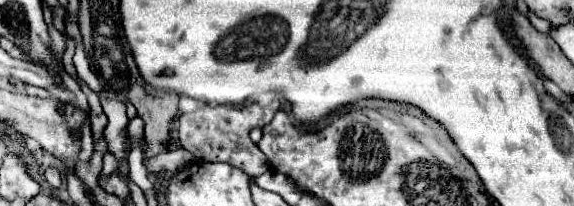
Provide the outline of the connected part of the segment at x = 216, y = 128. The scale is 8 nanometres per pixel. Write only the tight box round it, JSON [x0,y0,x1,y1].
[179,104,281,178]

